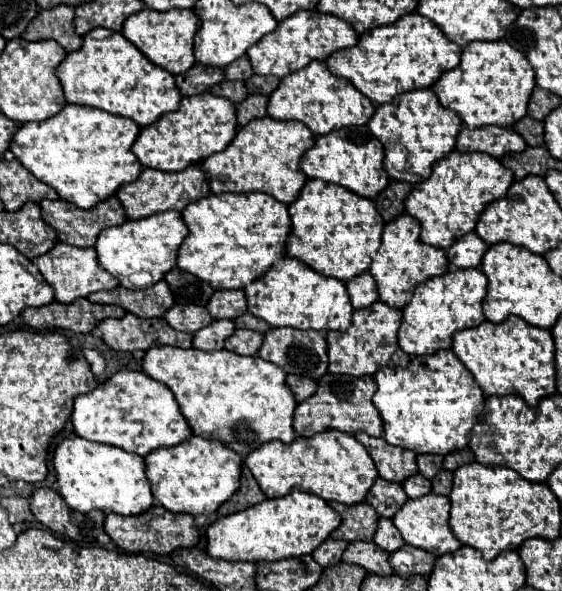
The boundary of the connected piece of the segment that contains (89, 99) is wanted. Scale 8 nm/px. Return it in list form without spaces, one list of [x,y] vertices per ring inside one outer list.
[[[92,29],[84,35],[82,49],[66,55],[58,67],[58,77],[68,103],[122,115],[136,121],[140,127],[152,125],[164,113],[176,111],[182,99],[172,73],[148,61],[122,33],[108,29]]]

